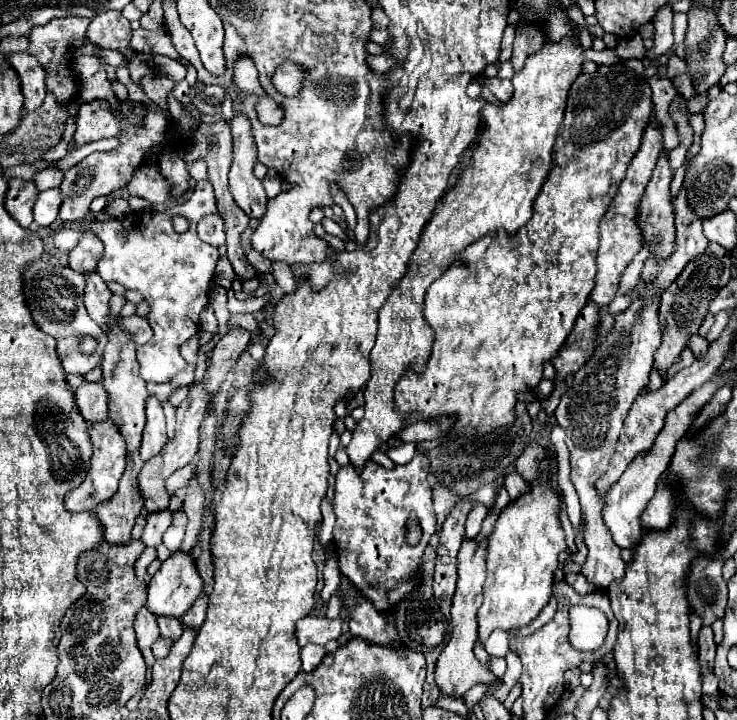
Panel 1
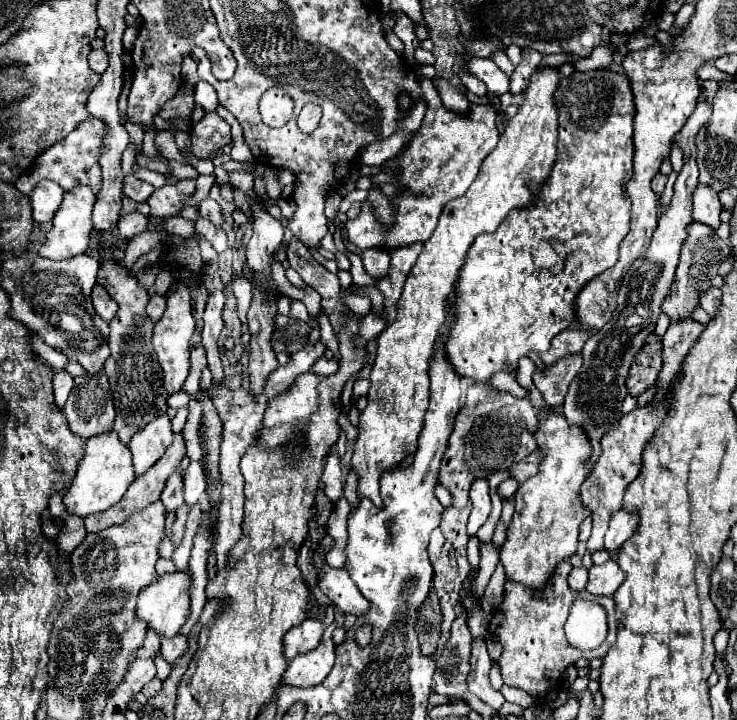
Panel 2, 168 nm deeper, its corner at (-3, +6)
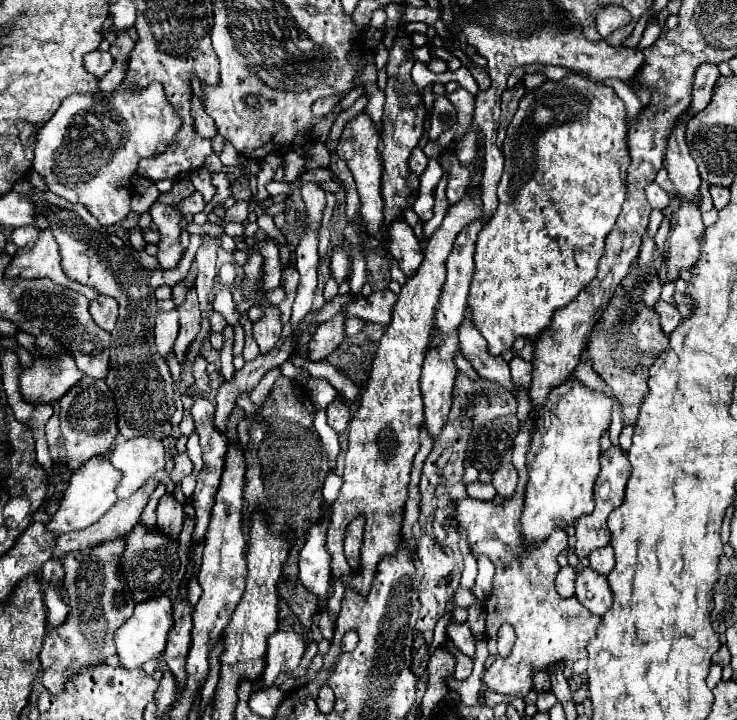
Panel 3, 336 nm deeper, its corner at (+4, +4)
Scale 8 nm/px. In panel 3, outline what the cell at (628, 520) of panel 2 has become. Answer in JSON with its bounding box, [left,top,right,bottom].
[589,546,615,576]

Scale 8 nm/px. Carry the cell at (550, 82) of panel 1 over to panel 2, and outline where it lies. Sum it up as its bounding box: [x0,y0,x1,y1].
[352,68,562,508]

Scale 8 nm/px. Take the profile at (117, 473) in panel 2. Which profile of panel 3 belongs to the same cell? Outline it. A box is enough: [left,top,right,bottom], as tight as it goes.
[47,458,121,536]

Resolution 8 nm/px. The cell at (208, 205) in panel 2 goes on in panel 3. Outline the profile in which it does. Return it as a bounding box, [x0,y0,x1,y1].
[175,192,205,216]

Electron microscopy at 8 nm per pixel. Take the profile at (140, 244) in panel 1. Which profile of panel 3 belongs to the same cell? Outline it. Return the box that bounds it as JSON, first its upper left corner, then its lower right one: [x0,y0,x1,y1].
[155,310,179,356]

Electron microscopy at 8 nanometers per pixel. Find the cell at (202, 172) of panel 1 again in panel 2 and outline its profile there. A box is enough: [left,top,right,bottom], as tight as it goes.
[188,175,215,206]

